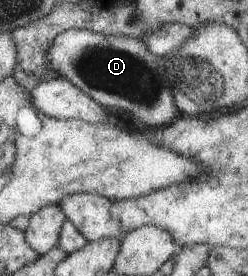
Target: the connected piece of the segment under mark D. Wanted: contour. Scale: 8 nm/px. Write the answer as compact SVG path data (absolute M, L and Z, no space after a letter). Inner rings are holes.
M67 29L53 39L46 60L62 78L69 79L101 106L125 108L147 126L167 124L177 112L165 74L168 59L155 56L141 39Z

